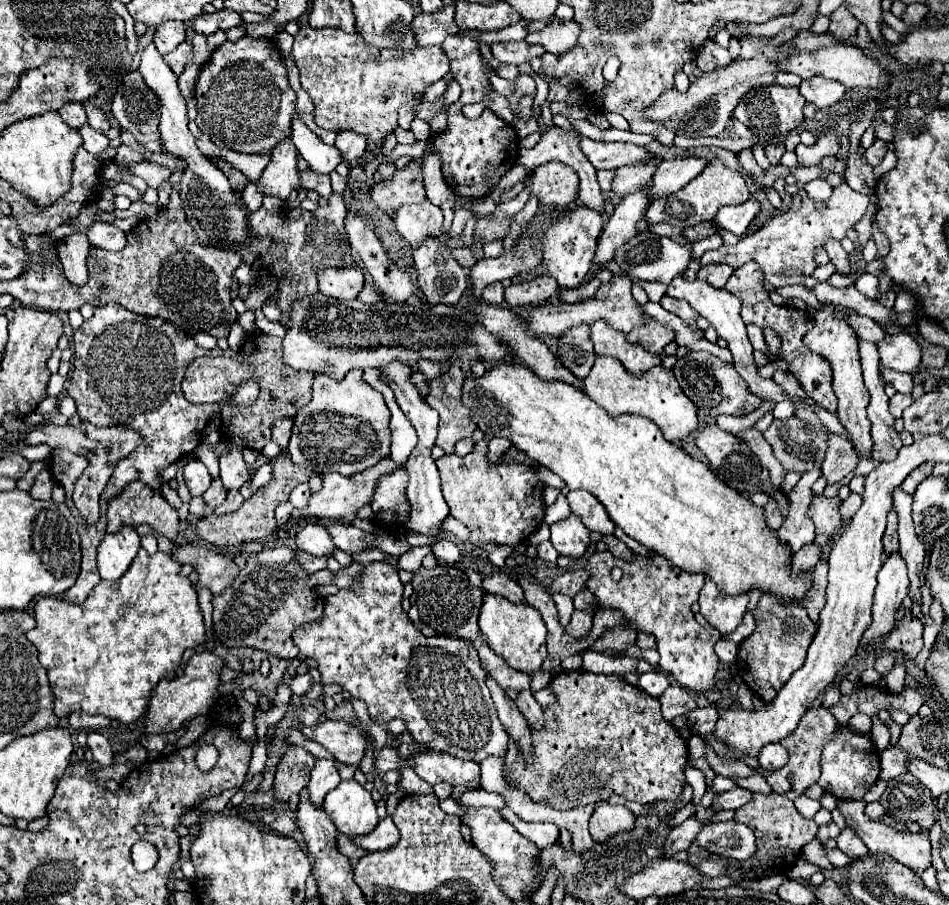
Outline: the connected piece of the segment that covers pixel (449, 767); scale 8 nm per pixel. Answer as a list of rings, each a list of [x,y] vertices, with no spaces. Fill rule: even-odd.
[[[422,752],[410,756],[412,770],[428,784],[450,782],[454,786],[480,786],[480,766],[472,760],[460,760],[446,752]]]

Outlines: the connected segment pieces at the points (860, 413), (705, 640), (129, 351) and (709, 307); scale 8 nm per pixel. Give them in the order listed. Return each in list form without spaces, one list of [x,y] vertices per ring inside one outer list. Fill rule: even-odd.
[[[822,304],[822,310],[814,314],[814,328],[806,332],[804,344],[812,350],[822,354],[834,372],[834,394],[838,396],[838,420],[840,424],[850,432],[852,444],[858,454],[870,454],[872,450],[872,438],[870,438],[870,424],[866,416],[866,406],[870,402],[868,390],[864,388],[862,380],[862,364],[860,364],[860,352],[858,352],[858,336],[854,328],[846,320],[838,320],[834,316],[836,308],[832,304]]]
[[[608,550],[604,554],[592,554],[584,564],[584,570],[588,572],[586,588],[594,594],[596,608],[620,610],[628,628],[656,636],[660,668],[674,676],[682,688],[702,694],[716,686],[720,660],[714,652],[714,644],[722,636],[712,626],[700,626],[692,614],[692,604],[698,602],[698,592],[704,586],[704,574],[692,574],[676,568],[674,564],[664,564],[664,558],[656,554],[642,558],[642,562],[622,562]],[[612,568],[620,568],[624,572],[618,582],[610,578]]]
[[[116,302],[106,304],[106,306],[96,306],[94,308],[94,316],[90,320],[86,320],[74,332],[72,342],[74,342],[74,372],[72,372],[72,378],[70,378],[66,394],[76,400],[76,408],[78,408],[80,418],[84,422],[92,422],[96,426],[124,424],[124,426],[130,426],[134,430],[140,430],[144,434],[144,440],[146,440],[144,446],[136,448],[134,452],[116,464],[114,474],[112,474],[108,486],[104,488],[104,492],[100,496],[100,520],[94,526],[86,526],[86,522],[82,518],[78,518],[78,534],[80,534],[80,546],[82,546],[82,568],[80,568],[80,576],[78,576],[76,584],[64,594],[64,598],[74,602],[74,604],[80,604],[80,602],[84,602],[88,598],[92,588],[102,580],[100,574],[98,574],[98,568],[96,568],[96,546],[100,544],[100,540],[106,534],[106,500],[110,496],[118,494],[132,480],[140,480],[140,482],[144,482],[150,488],[160,488],[158,472],[168,468],[172,462],[180,460],[182,456],[188,456],[190,452],[196,450],[208,420],[216,412],[220,412],[224,402],[248,406],[248,404],[252,404],[256,400],[260,390],[258,390],[256,380],[248,380],[248,382],[240,384],[236,388],[236,392],[232,394],[232,398],[228,398],[228,400],[222,400],[218,404],[202,404],[202,406],[190,404],[184,398],[182,388],[180,388],[180,382],[182,382],[186,366],[194,358],[198,358],[198,356],[228,356],[228,358],[232,358],[232,356],[236,356],[236,352],[234,350],[220,350],[220,348],[204,350],[204,348],[200,348],[194,342],[192,336],[188,336],[182,330],[174,328],[170,322],[166,322],[162,318],[146,318],[146,316],[134,314],[134,312],[126,310],[124,306],[120,306]]]
[[[680,274],[680,276],[676,276],[672,280],[672,284],[668,286],[668,292],[666,294],[668,296],[674,296],[674,298],[680,298],[680,300],[686,300],[700,316],[704,316],[716,328],[718,336],[728,342],[728,350],[734,356],[734,366],[736,366],[738,374],[746,380],[748,390],[754,392],[754,396],[758,396],[762,400],[774,400],[774,402],[782,402],[782,400],[788,398],[784,394],[784,390],[772,378],[768,380],[768,378],[762,378],[758,374],[758,366],[756,366],[754,356],[752,356],[752,344],[750,344],[750,340],[746,336],[746,324],[742,322],[742,316],[740,316],[742,302],[740,302],[738,296],[734,296],[732,292],[728,292],[724,288],[720,288],[720,290],[718,288],[712,288],[708,282],[698,280],[698,278],[696,280],[688,280],[684,274]]]

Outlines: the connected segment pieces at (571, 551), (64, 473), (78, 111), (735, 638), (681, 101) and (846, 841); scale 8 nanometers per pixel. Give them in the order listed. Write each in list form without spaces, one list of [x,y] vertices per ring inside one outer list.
[[[574,514],[558,524],[552,524],[550,530],[552,530],[550,542],[560,556],[580,558],[590,544],[590,538],[588,538],[590,530]]]
[[[54,450],[50,460],[52,462],[50,462],[48,470],[52,472],[54,480],[64,486],[64,490],[66,490],[66,506],[74,512],[74,516],[78,516],[78,512],[76,512],[74,504],[72,504],[72,486],[80,478],[84,468],[88,466],[88,460],[84,456],[76,456],[76,454],[66,452],[66,450]]]
[[[68,102],[64,104],[60,110],[60,116],[66,124],[70,124],[72,128],[80,128],[82,124],[86,124],[86,112],[84,112],[84,106],[80,102]]]
[[[746,612],[742,624],[740,624],[734,632],[730,632],[728,636],[724,636],[724,638],[728,638],[728,640],[740,644],[744,638],[748,638],[748,636],[754,632],[754,626],[756,626],[756,624],[754,624],[754,616],[752,616],[752,612]]]
[[[758,54],[750,60],[738,58],[736,62],[732,62],[726,68],[720,70],[712,70],[700,78],[696,78],[686,94],[676,92],[674,88],[664,92],[660,96],[658,102],[654,102],[646,114],[650,120],[656,120],[660,124],[664,124],[666,128],[676,130],[680,136],[718,136],[726,124],[732,118],[732,112],[736,108],[736,104],[740,102],[740,98],[762,84],[772,84],[774,82],[774,72],[778,72],[776,64],[772,64],[766,56]]]
[[[848,826],[840,832],[840,836],[838,836],[836,840],[838,840],[838,848],[840,848],[846,856],[850,856],[852,860],[854,860],[854,858],[864,858],[864,856],[868,854],[868,848],[866,848],[864,842],[860,840],[860,836],[856,836],[856,832],[852,832],[852,828],[848,828]]]

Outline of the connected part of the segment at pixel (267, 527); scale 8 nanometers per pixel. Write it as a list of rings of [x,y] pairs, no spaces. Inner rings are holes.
[[[274,458],[274,460],[270,460],[270,464],[272,464],[272,480],[266,486],[262,486],[254,496],[244,500],[244,504],[236,512],[232,512],[232,514],[224,514],[224,516],[208,514],[208,516],[200,518],[194,524],[196,536],[202,538],[204,542],[212,544],[212,546],[218,546],[218,548],[236,546],[236,544],[242,544],[242,542],[252,542],[252,540],[260,540],[260,538],[268,536],[276,528],[274,508],[280,502],[288,500],[292,488],[296,488],[300,482],[308,482],[308,478],[314,474],[312,470],[294,464],[290,458],[286,458],[286,460]]]

